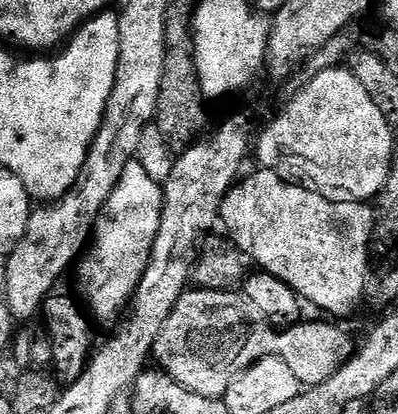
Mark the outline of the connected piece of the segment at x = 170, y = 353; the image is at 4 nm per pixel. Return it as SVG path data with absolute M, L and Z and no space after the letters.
M192 288L181 296L169 318L165 320L165 326L153 346L152 353L155 365L178 384L182 384L182 388L198 392L198 396L207 398L223 398L236 378L266 357L284 360L294 370L301 387L311 388L321 386L326 380L333 378L354 353L351 336L343 334L338 327L331 326L336 324L328 322L304 320L295 326L279 330L266 320L266 316L262 316L262 312L258 312L258 308L254 308L254 304L250 304L250 300L245 298L243 293Z

